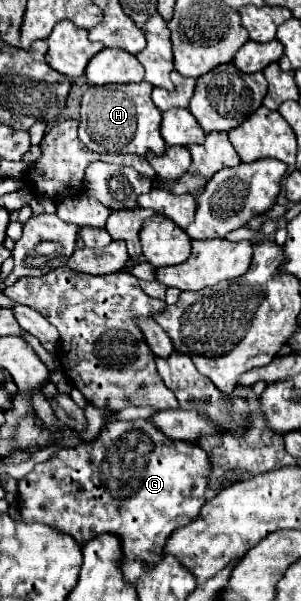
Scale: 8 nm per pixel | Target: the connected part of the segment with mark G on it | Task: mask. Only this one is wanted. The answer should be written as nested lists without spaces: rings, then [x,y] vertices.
[[[115,420],[107,424],[107,430],[103,430],[103,434],[91,442],[91,446],[79,444],[73,448],[63,448],[47,462],[37,464],[25,478],[21,478],[17,482],[19,512],[23,522],[41,522],[53,526],[61,532],[71,534],[79,544],[89,542],[97,532],[119,534],[123,540],[123,576],[129,582],[137,582],[147,570],[151,570],[151,566],[157,566],[157,562],[161,562],[171,532],[199,516],[199,510],[205,504],[209,474],[209,456],[197,444],[167,438],[149,420]]]

